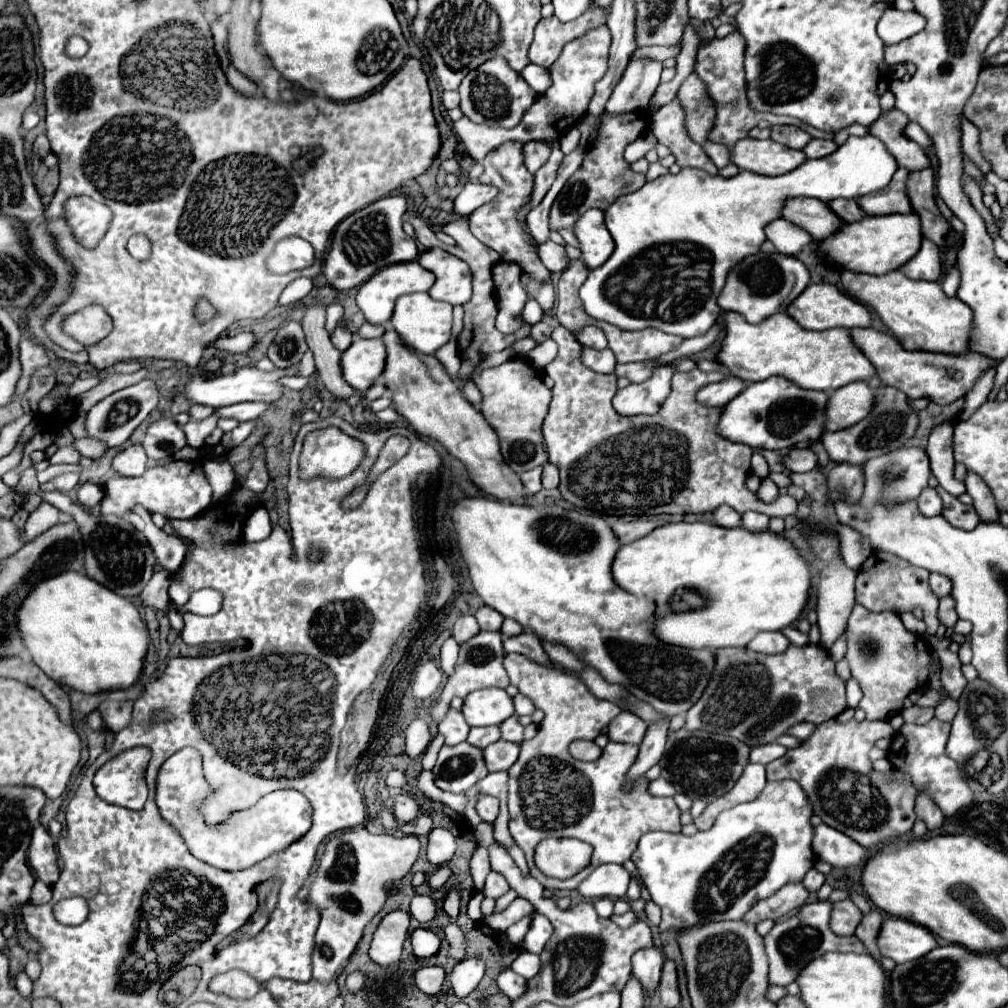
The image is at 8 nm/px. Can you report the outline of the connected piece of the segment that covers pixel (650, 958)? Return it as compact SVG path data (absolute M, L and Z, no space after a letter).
M657 947L641 949L633 955L633 975L635 979L639 979L645 995L655 993L661 977L661 967L663 967L663 953Z

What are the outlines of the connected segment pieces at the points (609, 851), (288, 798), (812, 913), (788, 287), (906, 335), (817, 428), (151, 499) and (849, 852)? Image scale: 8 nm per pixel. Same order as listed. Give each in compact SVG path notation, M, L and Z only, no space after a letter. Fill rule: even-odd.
M519 653L505 655L505 669L511 685L545 713L539 723L539 733L521 743L519 759L509 769L509 833L523 849L529 873L545 889L577 889L577 885L601 863L625 863L637 849L643 833L679 833L679 807L671 797L651 797L647 793L645 777L637 779L633 793L623 793L621 789L625 775L637 757L637 745L607 743L603 755L591 763L577 761L569 755L571 741L581 738L594 740L611 719L619 715L619 707L593 697L579 677L571 677L573 673L559 667L539 665ZM547 837L575 837L591 843L593 857L589 867L565 881L539 873L533 863L533 853L537 843Z
M185 747L167 759L157 776L156 804L161 817L179 831L185 839L191 855L209 861L219 869L239 871L251 867L257 861L267 859L273 853L287 849L291 843L301 839L311 827L311 803L299 791L273 791L259 799L259 803L249 811L239 811L223 825L207 827L203 817L197 813L197 805L207 797L209 783L203 777L201 755L197 749Z
M813 901L803 905L791 919L777 921L771 933L765 937L765 951L769 957L769 983L771 985L789 985L795 981L799 969L803 969L815 957L821 957L829 951L853 951L863 953L865 945L857 937L841 937L829 929L831 919L831 903L829 901Z
M757 253L735 265L727 277L727 283L719 295L719 305L723 311L741 313L749 323L761 323L763 319L785 311L799 293L809 285L807 267L795 259L781 253Z
M841 269L841 283L845 291L857 301L873 307L883 319L889 331L909 351L939 351L939 353L963 353L969 351L971 333L971 309L957 297L947 297L939 283L913 281L901 271L885 275L867 275Z
M769 377L759 383L749 383L745 391L741 391L733 401L729 401L723 407L717 431L729 441L745 443L753 449L791 449L801 441L817 441L825 433L823 421L825 421L825 409L827 409L829 395L825 391L809 391L797 387L793 381L787 381L785 377Z
M169 461L149 467L141 477L111 477L105 483L101 515L127 515L135 505L143 505L149 513L161 513L167 519L191 519L211 506L212 488L199 461Z
M825 823L813 829L813 851L819 859L831 863L833 867L863 865L867 859L865 849L859 843L851 841L851 837L831 829Z

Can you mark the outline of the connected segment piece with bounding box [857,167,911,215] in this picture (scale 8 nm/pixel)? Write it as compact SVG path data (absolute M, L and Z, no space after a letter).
M899 167L891 185L879 193L859 197L859 205L867 215L893 215L893 213L911 213L911 203L907 201L907 169Z

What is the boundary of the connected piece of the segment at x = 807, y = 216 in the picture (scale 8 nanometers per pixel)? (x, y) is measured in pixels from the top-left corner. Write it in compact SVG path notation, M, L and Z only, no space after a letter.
M797 197L789 199L783 207L783 219L795 221L795 225L801 225L805 231L813 235L815 241L823 241L837 233L845 223L843 219L835 217L831 213L831 207L819 199L807 199L807 197Z

